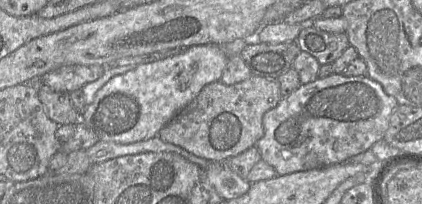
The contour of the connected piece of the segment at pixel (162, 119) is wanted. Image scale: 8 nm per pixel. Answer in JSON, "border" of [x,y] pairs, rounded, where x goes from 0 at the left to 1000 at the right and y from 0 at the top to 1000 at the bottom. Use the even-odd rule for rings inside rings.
{"border":[[[483,216],[445,230],[374,299],[329,314],[299,358],[265,377],[235,436],[220,500],[199,525],[190,593],[242,691],[308,706],[370,672],[398,598],[457,495],[486,417],[521,397],[536,304],[538,275],[521,221]]]}

